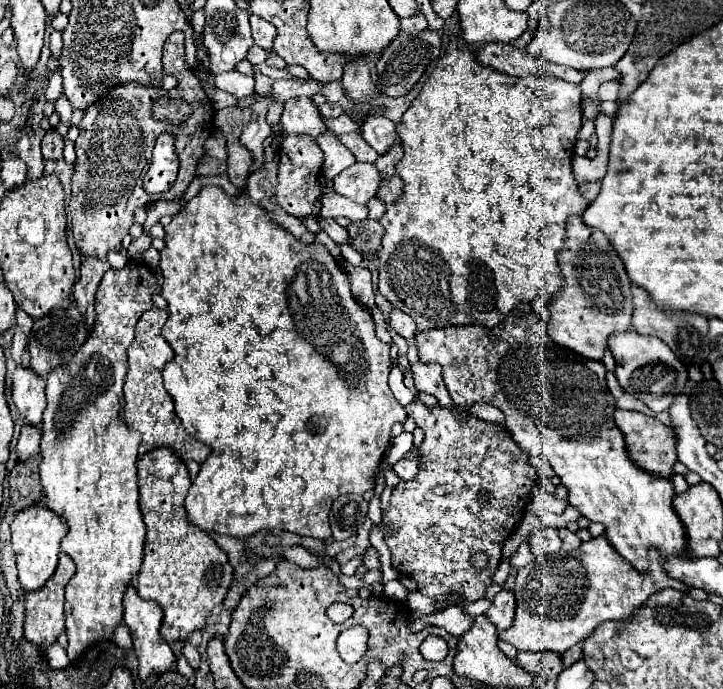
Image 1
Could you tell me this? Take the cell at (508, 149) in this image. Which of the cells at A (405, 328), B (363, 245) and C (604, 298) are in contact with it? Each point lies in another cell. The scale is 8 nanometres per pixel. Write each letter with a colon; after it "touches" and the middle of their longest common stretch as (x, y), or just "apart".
A: touches (411, 317)
B: touches (381, 237)
C: touches (559, 251)

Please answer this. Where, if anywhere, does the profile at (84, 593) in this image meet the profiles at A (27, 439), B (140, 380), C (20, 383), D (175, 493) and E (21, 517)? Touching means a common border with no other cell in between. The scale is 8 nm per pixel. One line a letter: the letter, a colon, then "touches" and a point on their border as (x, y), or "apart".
A: touches (40, 440)
B: touches (124, 382)
C: touches (46, 401)
D: touches (142, 517)
E: touches (63, 520)

